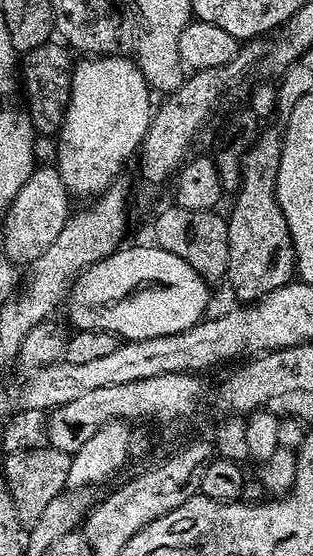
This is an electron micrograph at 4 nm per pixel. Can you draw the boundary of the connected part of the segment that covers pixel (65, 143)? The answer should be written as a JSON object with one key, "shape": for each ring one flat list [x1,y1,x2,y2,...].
{"shape":[[89,55,78,60,71,75,71,99,55,140,55,168,70,198,92,199,118,180,129,156,136,154,149,130,149,85,137,62,118,55]]}

